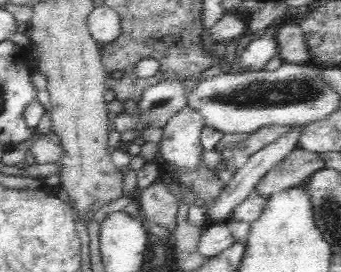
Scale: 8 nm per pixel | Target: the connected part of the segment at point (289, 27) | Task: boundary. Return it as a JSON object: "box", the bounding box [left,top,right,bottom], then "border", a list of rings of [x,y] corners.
{"box":[276,22,310,64],"border":[[[294,22],[282,23],[276,31],[276,44],[279,57],[283,62],[307,64],[310,60],[304,31]]]}

